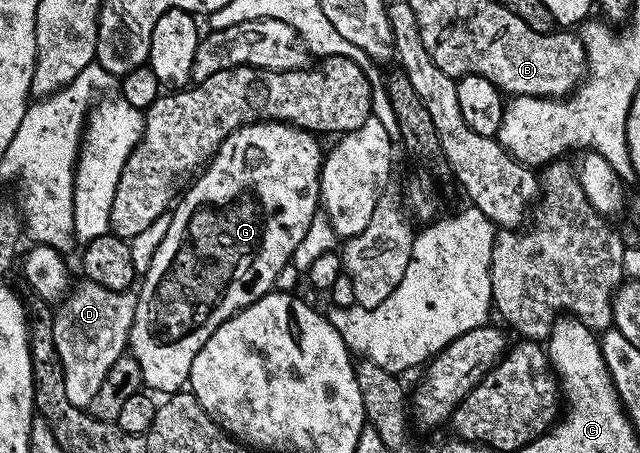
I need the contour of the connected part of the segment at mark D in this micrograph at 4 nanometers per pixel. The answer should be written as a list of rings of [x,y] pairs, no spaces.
[[[88,281],[74,286],[65,298],[56,304],[53,312],[55,349],[59,349],[59,361],[63,361],[63,385],[67,389],[67,401],[76,407],[89,408],[91,397],[99,393],[99,385],[108,377],[111,365],[126,354],[131,333],[131,321],[135,321],[137,291],[103,289]]]

